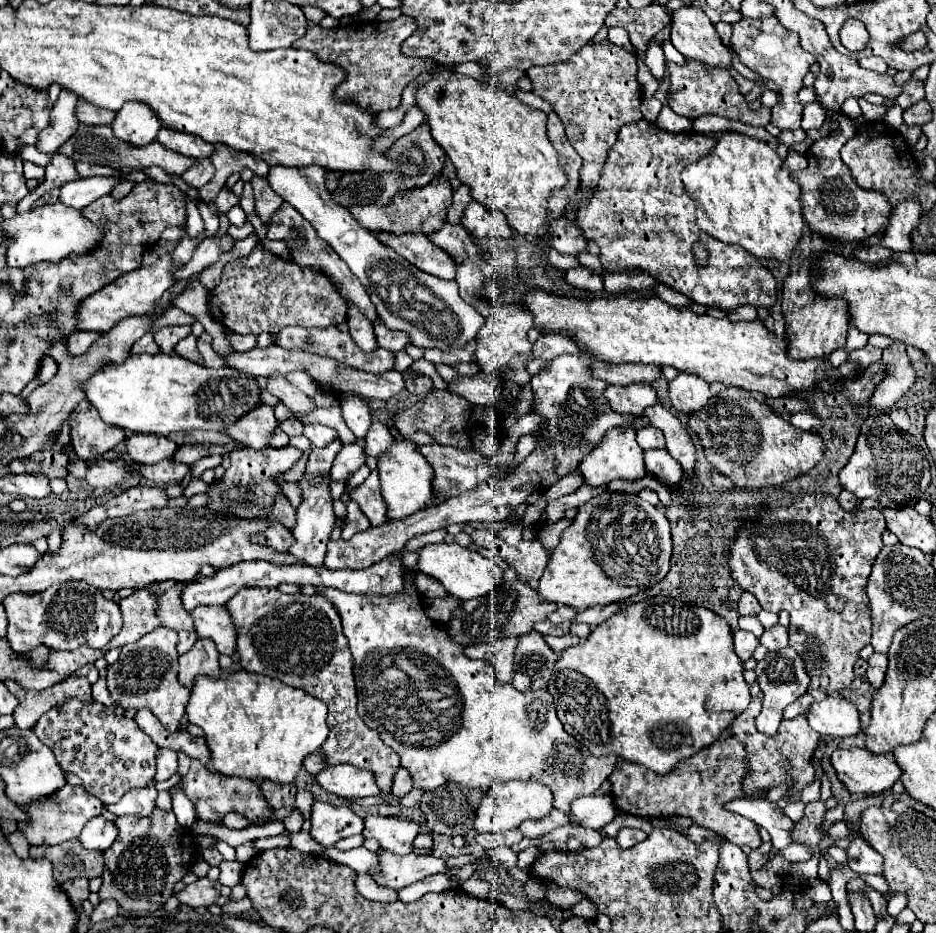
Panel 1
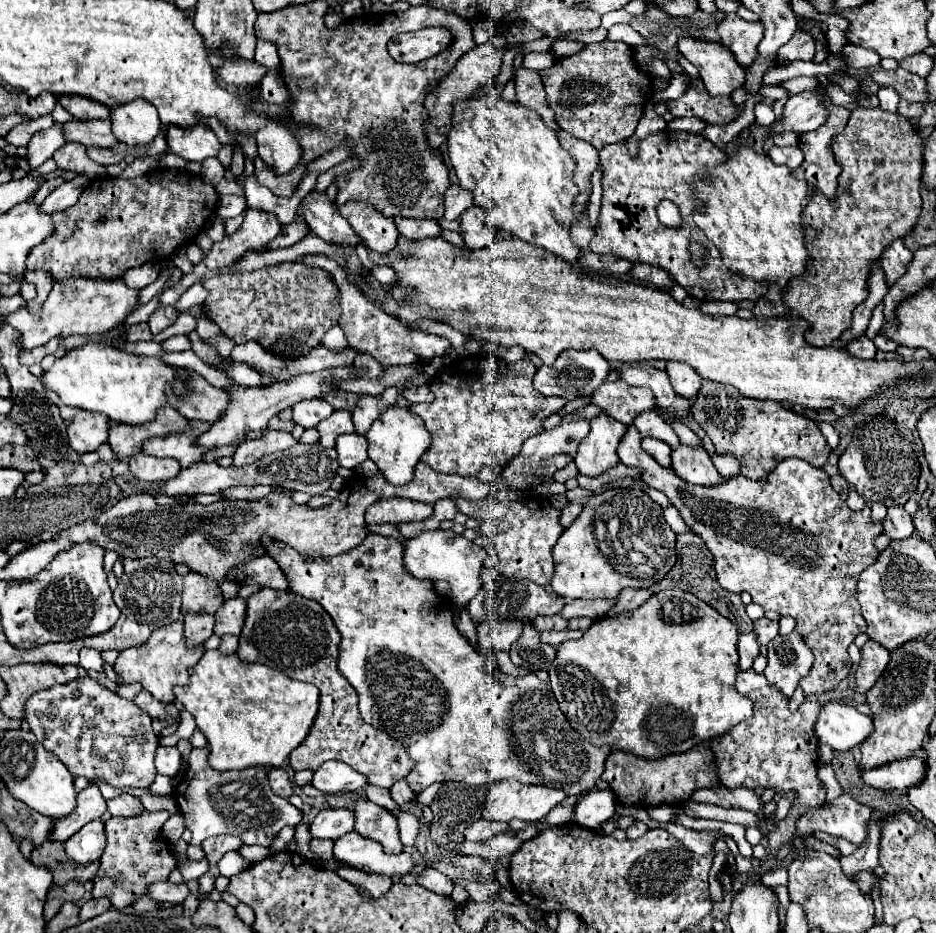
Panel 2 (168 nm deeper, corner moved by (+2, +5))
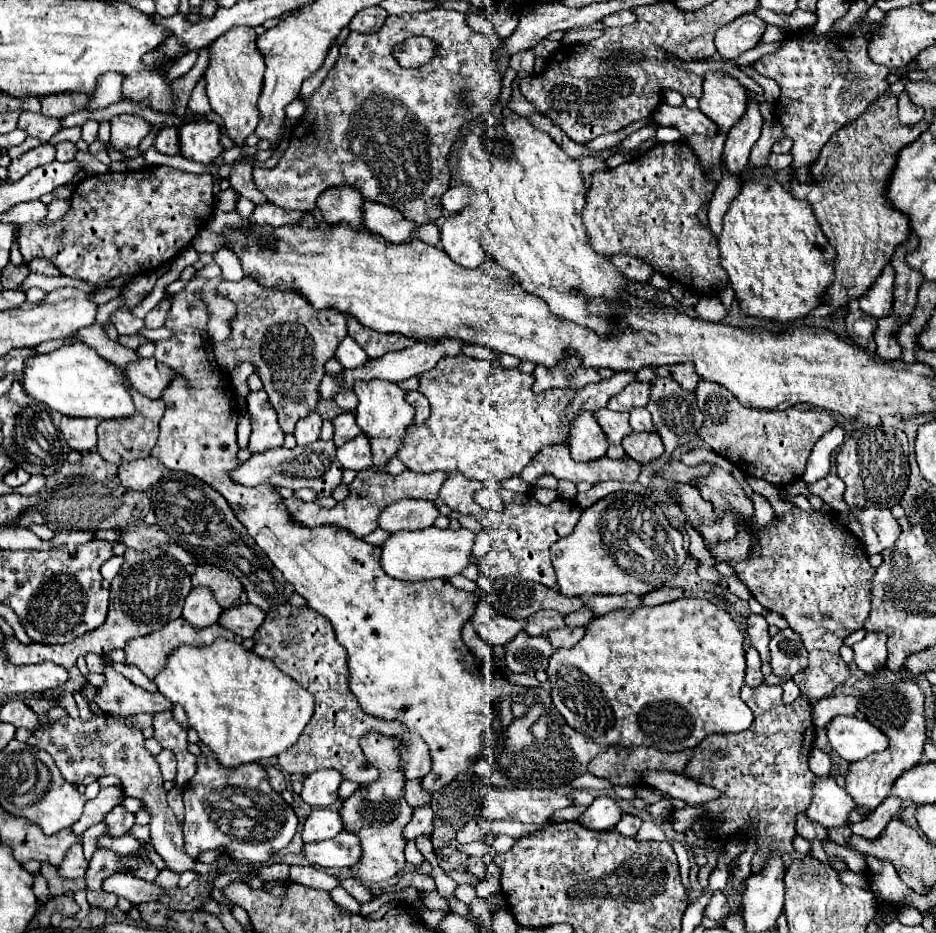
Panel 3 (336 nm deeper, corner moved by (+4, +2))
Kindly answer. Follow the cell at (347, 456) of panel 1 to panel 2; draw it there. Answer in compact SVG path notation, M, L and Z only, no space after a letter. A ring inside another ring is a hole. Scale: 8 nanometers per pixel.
M344 434L336 440L338 462L344 468L356 468L368 458L368 442L360 434Z

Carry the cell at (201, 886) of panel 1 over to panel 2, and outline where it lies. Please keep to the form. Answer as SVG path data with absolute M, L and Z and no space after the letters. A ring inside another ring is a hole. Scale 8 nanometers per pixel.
M156 882L156 884L150 884L146 888L146 894L148 898L156 900L156 902L184 902L186 896L188 896L188 888L186 884L172 884L172 882Z

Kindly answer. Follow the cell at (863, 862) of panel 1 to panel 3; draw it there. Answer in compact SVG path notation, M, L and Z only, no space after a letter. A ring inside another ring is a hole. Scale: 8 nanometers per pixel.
M822 777L814 783L814 799L806 809L806 817L826 829L848 827L848 817L854 809L854 799L842 787L838 787L832 777Z

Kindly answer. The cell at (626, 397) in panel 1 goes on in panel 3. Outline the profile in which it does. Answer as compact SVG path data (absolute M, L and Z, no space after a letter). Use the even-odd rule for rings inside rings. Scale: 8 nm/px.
M634 381L608 401L608 409L620 411L620 413L630 413L636 407L646 407L648 395L650 395L650 383Z

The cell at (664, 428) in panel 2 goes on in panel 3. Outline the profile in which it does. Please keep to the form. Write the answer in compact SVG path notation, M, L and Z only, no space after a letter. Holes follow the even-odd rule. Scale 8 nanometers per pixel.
M632 409L630 411L630 427L636 433L640 433L640 431L656 433L656 427L652 425L652 415L648 413L648 409Z

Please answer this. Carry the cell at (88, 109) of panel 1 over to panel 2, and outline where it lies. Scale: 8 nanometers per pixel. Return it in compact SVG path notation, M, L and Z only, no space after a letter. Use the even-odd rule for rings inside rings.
M56 96L64 110L68 110L76 120L102 120L110 116L110 108L102 106L100 102L94 102L90 98L78 98L78 96Z

